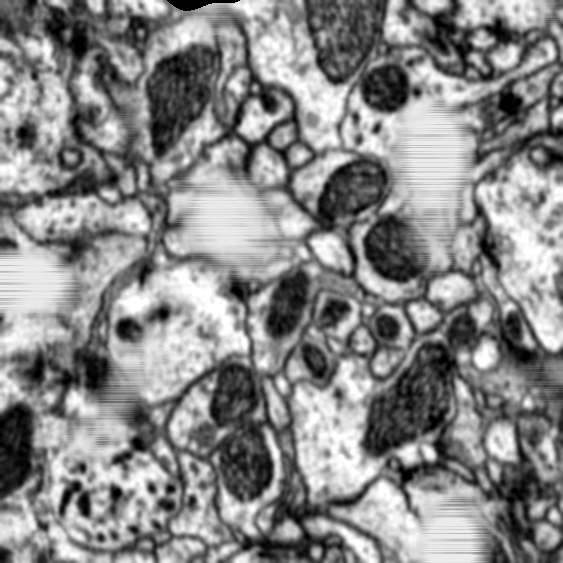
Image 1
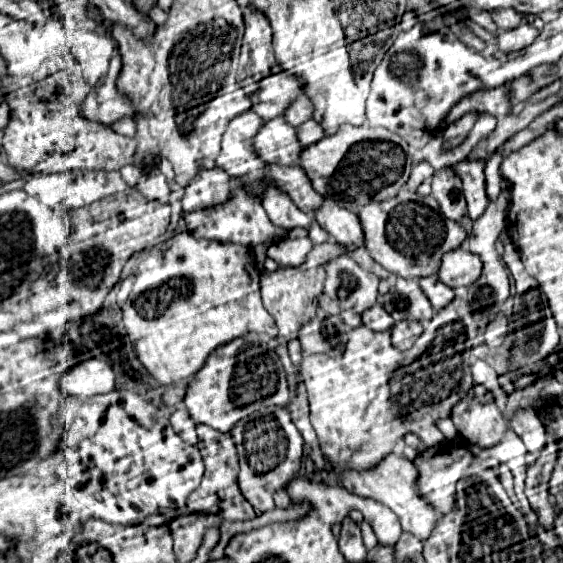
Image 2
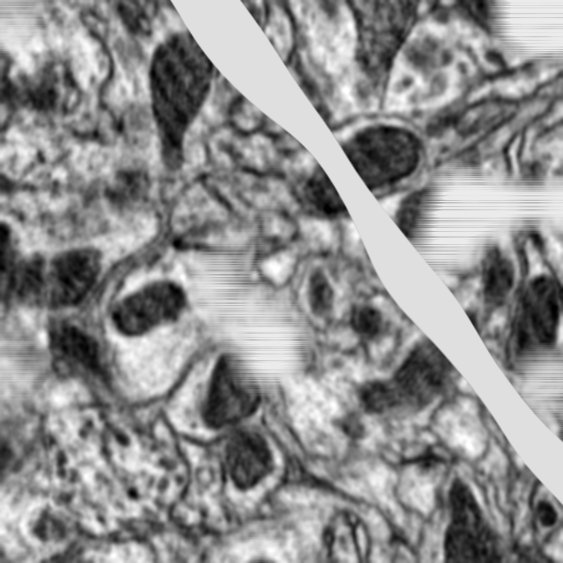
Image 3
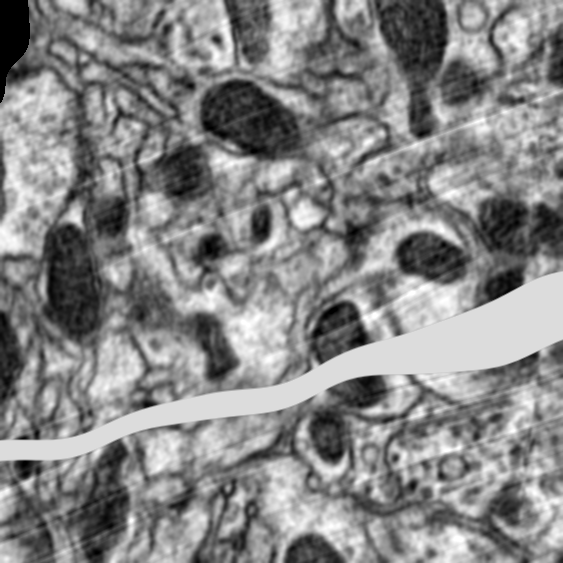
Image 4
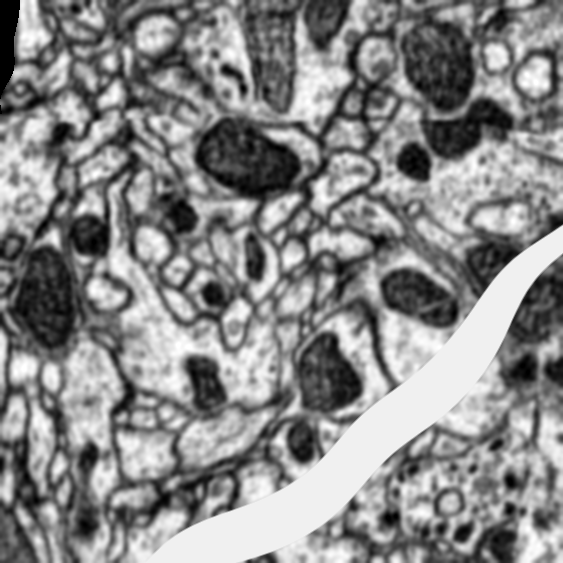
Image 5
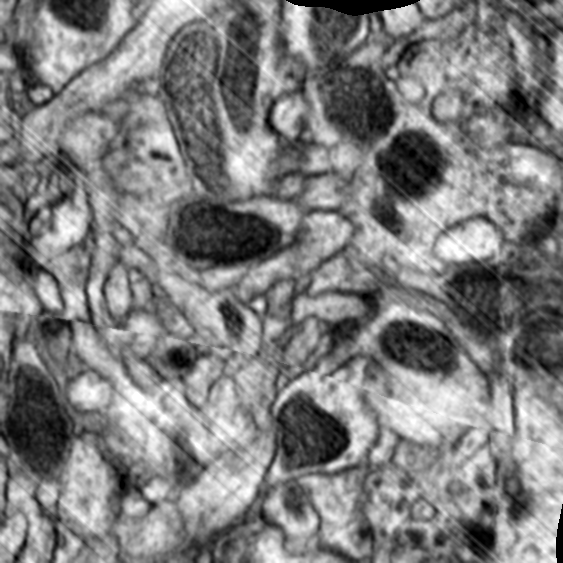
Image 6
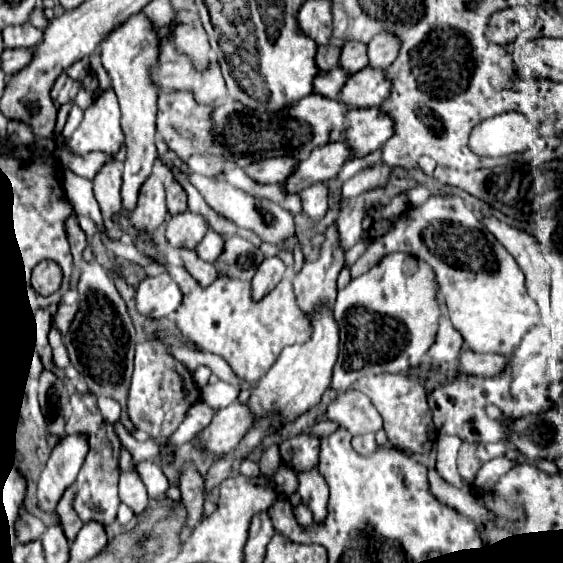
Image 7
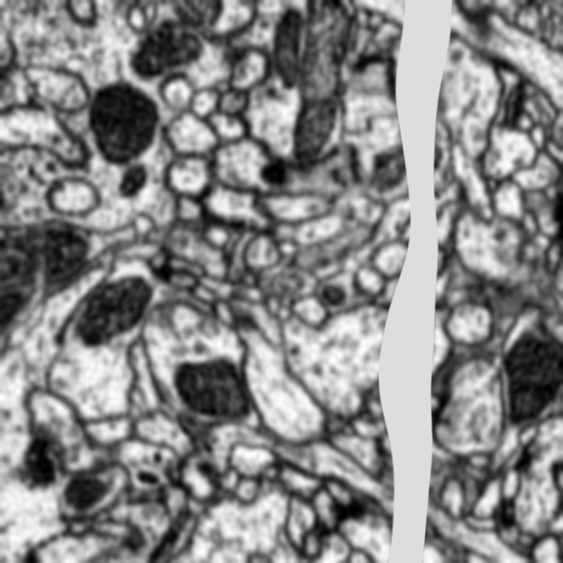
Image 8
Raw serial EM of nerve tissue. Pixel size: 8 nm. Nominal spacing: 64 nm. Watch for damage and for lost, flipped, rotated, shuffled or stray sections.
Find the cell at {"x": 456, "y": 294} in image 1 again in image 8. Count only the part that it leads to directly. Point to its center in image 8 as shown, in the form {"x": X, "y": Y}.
{"x": 393, "y": 258}

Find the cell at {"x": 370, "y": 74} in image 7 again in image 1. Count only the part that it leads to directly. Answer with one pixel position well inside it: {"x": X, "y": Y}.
{"x": 265, "y": 167}

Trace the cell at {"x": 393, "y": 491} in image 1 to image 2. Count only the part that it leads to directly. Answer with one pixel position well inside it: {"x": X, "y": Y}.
{"x": 392, "y": 482}

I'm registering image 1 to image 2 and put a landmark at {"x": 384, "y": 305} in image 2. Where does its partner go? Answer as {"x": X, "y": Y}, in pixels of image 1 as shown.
{"x": 364, "y": 327}

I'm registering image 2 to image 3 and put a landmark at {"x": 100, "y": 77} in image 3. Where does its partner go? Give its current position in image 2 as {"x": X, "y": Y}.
{"x": 108, "y": 71}

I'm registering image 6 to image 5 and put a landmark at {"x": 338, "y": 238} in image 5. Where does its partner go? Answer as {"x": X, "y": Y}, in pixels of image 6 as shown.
{"x": 324, "y": 300}

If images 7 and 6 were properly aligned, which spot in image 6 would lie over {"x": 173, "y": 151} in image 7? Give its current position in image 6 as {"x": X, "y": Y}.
{"x": 139, "y": 249}

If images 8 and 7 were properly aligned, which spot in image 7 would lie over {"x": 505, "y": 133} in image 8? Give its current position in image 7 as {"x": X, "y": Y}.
{"x": 103, "y": 110}

